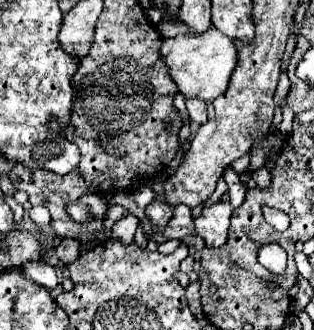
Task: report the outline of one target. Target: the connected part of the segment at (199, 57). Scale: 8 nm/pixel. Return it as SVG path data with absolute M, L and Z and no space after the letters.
M209 28L207 32L195 36L179 34L175 38L165 38L161 46L161 58L185 100L201 98L205 102L213 102L227 90L233 64L237 62L237 48L233 46L231 38L225 38L225 34L221 34L217 28Z

